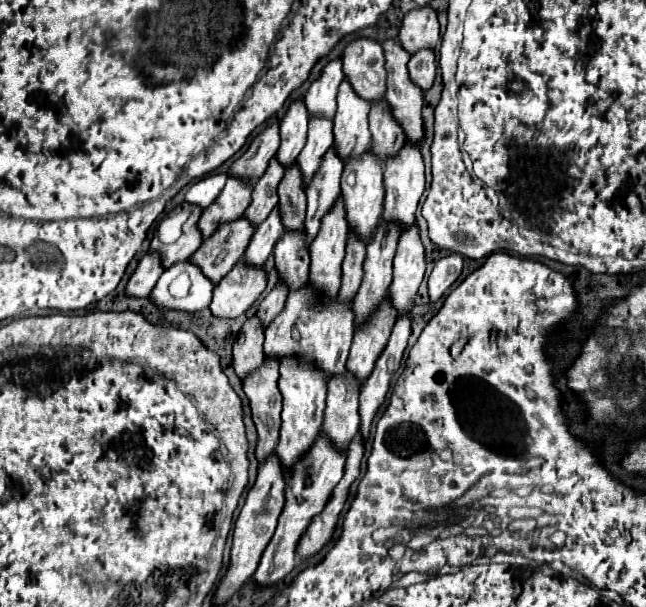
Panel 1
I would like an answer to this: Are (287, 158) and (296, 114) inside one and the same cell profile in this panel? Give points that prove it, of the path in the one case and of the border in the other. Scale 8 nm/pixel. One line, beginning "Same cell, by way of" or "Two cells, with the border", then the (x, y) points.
Same cell, by way of (287, 155), (301, 129)

